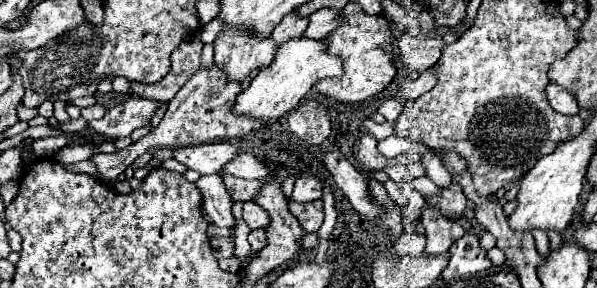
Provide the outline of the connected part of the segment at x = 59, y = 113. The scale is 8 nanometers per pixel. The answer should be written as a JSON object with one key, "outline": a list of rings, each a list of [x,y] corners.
{"outline":[[[60,100],[54,102],[54,117],[60,122],[61,129],[68,132],[68,122],[71,121],[70,116],[66,112],[66,103]]]}

